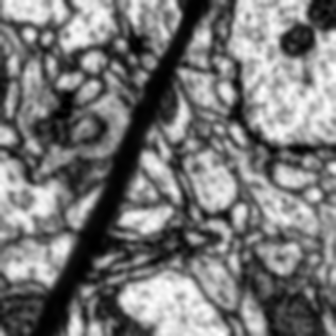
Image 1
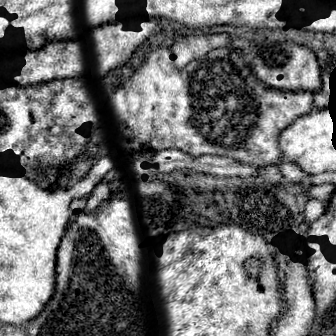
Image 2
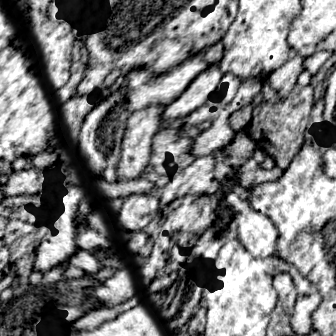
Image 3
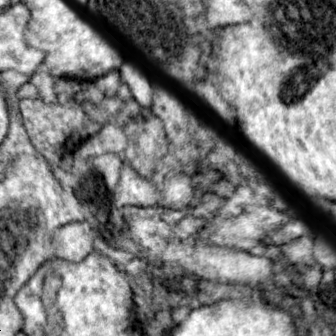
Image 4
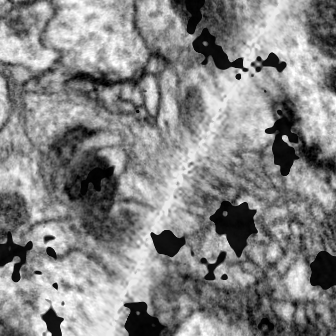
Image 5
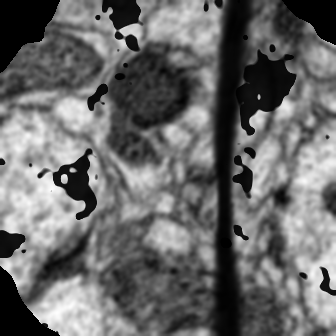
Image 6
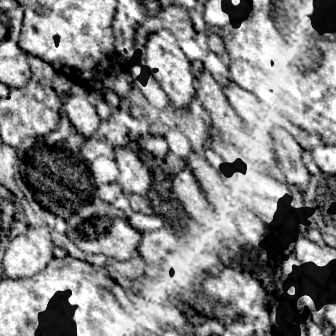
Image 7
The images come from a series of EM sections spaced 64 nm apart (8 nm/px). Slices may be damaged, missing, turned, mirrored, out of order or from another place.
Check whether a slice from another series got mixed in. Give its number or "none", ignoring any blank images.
2

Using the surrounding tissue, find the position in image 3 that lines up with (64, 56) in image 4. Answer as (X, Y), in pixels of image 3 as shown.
(272, 47)

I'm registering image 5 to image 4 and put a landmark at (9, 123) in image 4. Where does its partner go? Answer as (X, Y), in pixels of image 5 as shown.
(11, 112)

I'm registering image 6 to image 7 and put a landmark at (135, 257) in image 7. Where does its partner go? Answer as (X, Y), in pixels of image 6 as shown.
(137, 193)

